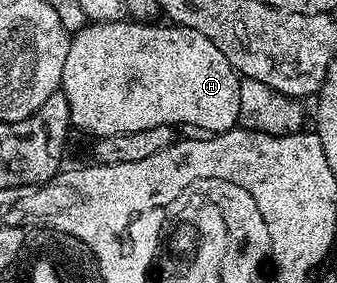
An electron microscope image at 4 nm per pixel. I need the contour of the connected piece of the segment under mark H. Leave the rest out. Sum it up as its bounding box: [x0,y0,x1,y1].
[60,18,241,137]

